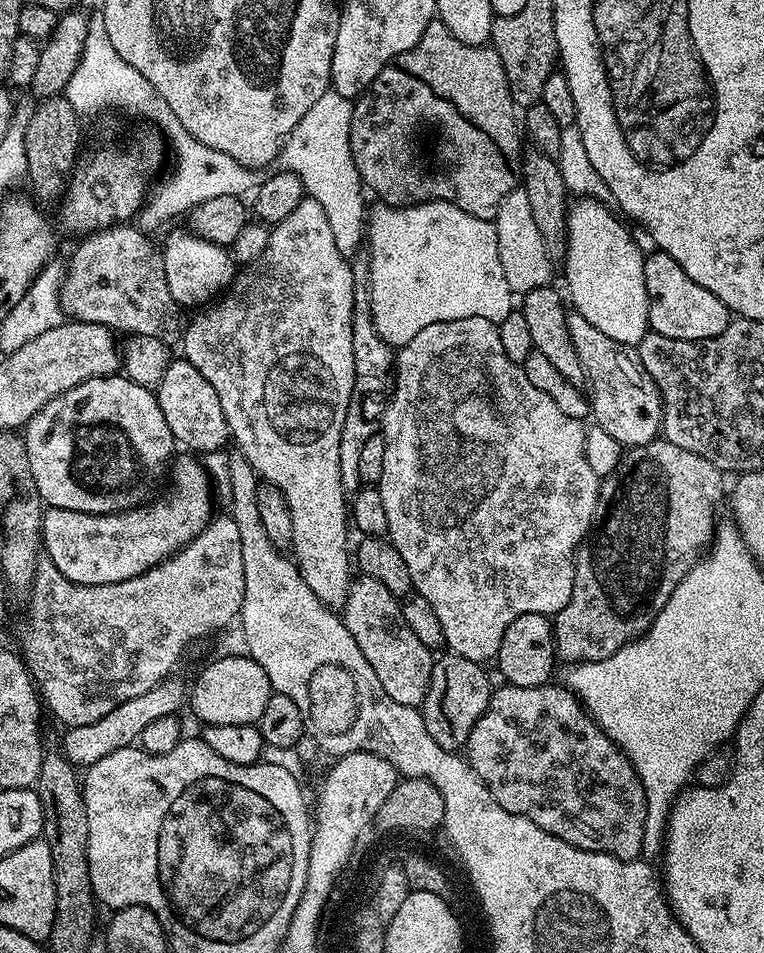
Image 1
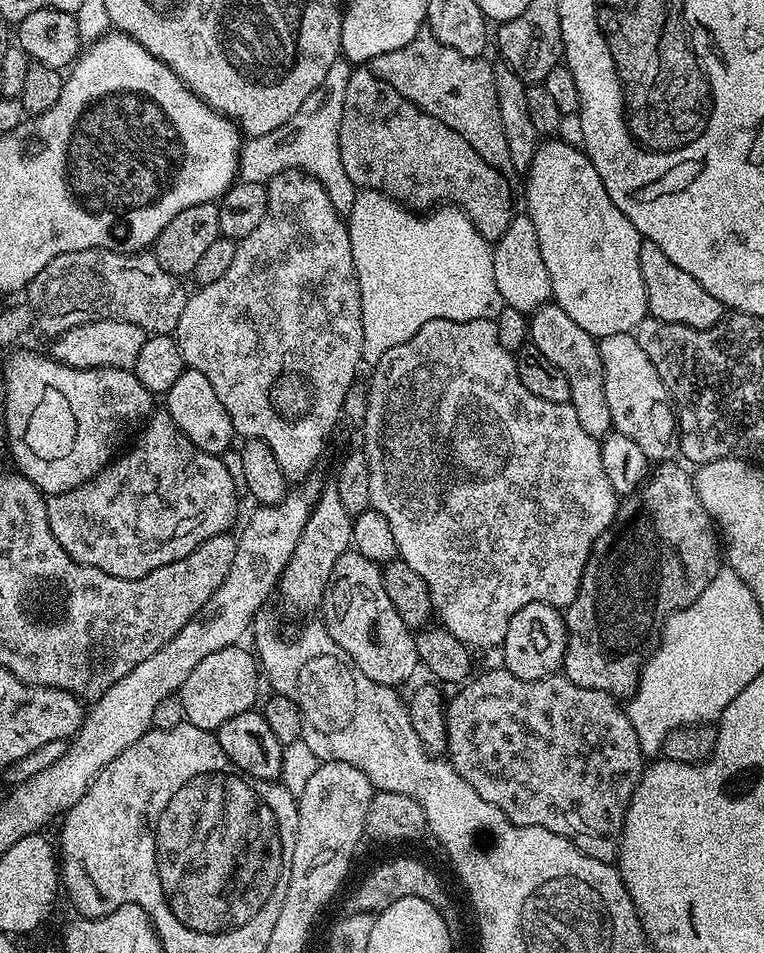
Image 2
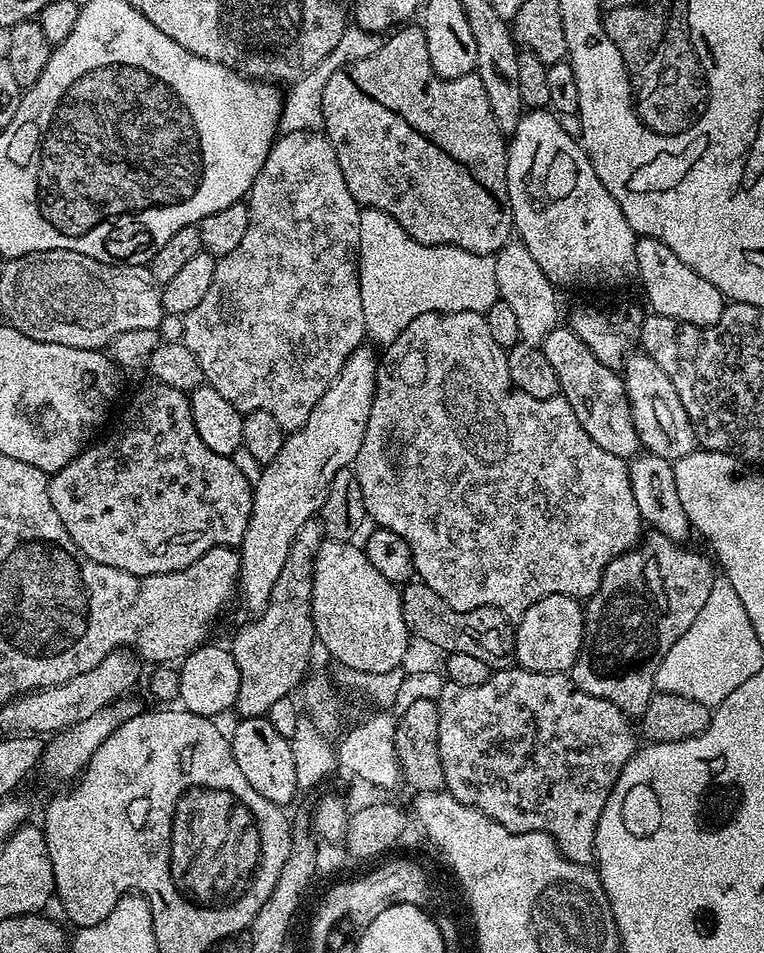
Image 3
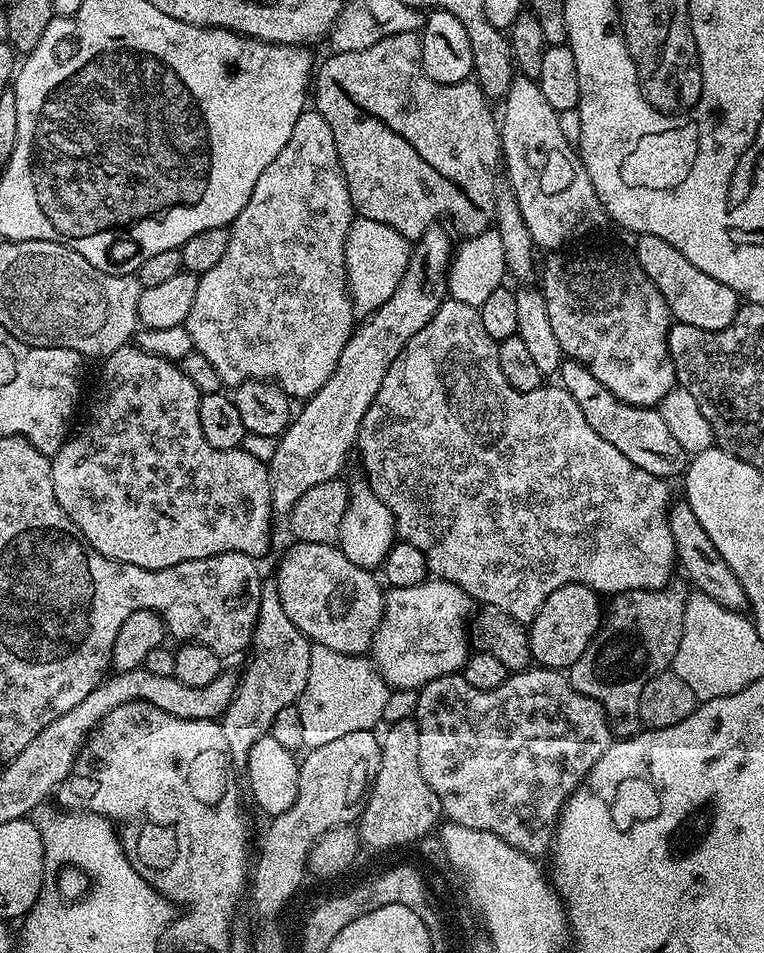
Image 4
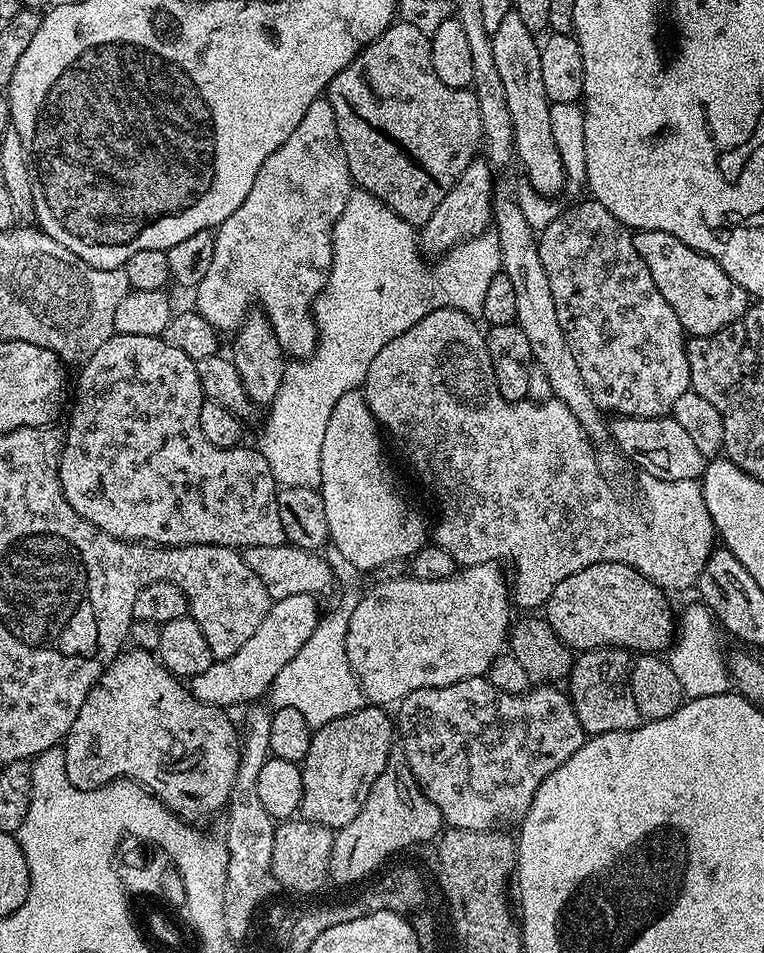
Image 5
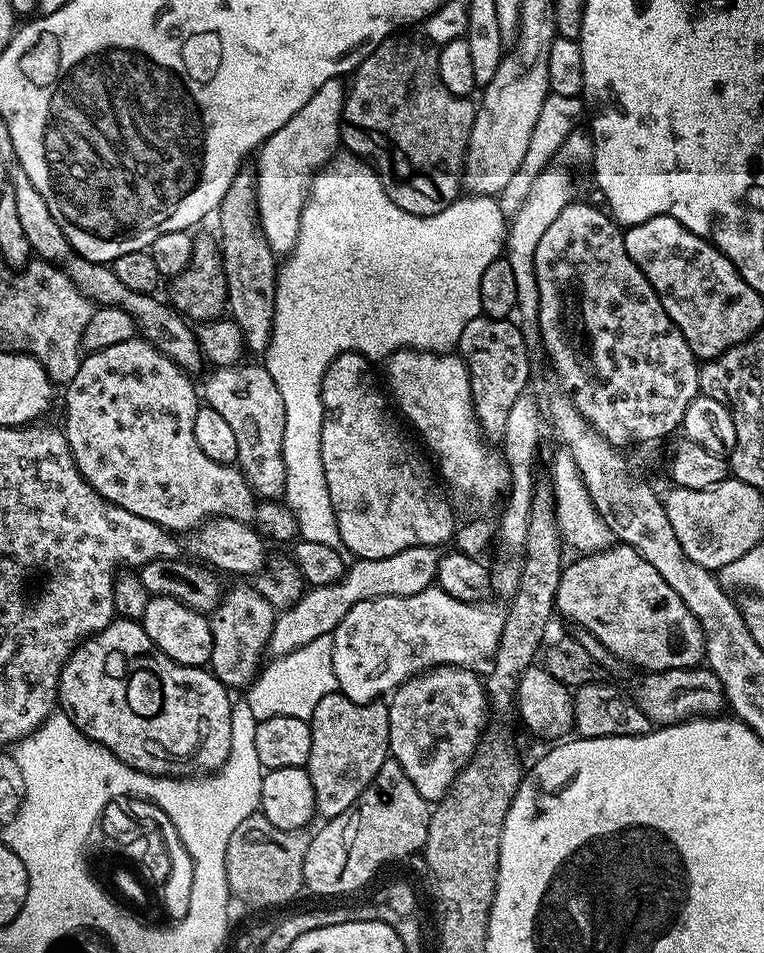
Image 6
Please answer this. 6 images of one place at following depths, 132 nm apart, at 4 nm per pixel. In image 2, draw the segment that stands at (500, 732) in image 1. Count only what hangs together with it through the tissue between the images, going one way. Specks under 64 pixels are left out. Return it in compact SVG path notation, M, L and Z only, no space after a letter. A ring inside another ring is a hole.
M497 666L497 668L490 669L489 672L482 673L480 677L478 676L469 679L457 691L461 692L453 700L451 697L447 701L448 750L446 759L448 763L452 765L458 775L466 778L466 782L470 782L470 786L474 786L475 792L483 800L490 802L490 806L498 806L498 810L502 810L502 814L506 814L506 818L510 822L522 826L538 826L550 830L554 834L562 834L562 838L574 842L574 846L578 846L578 850L590 854L590 858L615 861L620 854L620 836L624 833L624 819L628 803L632 801L640 775L643 774L646 767L646 757L640 748L638 734L634 734L634 726L630 722L627 711L621 705L620 708L616 705L619 704L617 697L602 690L586 690L582 686L574 686L574 682L570 682L563 674L547 676L541 680L523 680L514 678L514 674L510 674L507 668Z

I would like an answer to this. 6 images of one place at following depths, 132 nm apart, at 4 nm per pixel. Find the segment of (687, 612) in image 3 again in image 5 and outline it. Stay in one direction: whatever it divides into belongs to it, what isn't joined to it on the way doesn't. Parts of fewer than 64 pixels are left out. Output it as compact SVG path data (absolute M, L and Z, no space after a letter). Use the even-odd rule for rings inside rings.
M589 648L572 661L572 671L566 677L566 691L589 737L607 732L629 732L639 728L642 717L634 702L632 684L628 681L630 653L627 648Z

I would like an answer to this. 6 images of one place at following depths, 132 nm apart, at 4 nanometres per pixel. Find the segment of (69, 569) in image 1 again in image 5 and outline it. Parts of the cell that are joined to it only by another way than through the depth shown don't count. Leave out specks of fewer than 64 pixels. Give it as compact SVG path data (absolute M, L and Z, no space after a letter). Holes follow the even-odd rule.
M113 334L113 336L111 336L111 337L110 337L110 338L106 338L106 342L102 342L102 346L98 346L98 350L94 350L94 354L93 354L93 355L92 355L92 357L91 357L91 358L89 358L89 359L88 359L88 361L86 361L86 363L84 363L84 364L83 364L83 365L82 365L82 367L81 367L81 368L80 368L80 369L79 369L79 372L80 372L80 377L78 377L78 378L77 378L77 380L76 380L76 377L75 377L75 380L74 380L74 399L73 399L73 400L72 400L72 401L71 401L71 404L72 404L72 403L73 403L73 404L72 404L72 417L70 417L70 418L69 418L69 420L68 420L68 432L67 432L67 428L66 428L66 435L65 435L65 436L64 436L64 437L63 437L63 440L62 440L62 447L61 447L61 450L60 450L60 481L61 481L61 482L62 482L62 490L63 490L63 491L64 491L64 493L65 493L65 494L66 494L66 502L70 502L70 506L74 506L74 510L75 510L75 511L76 511L76 512L77 512L77 513L78 513L78 515L79 515L79 516L81 516L81 517L82 517L82 518L86 518L86 522L90 522L90 523L91 523L91 524L93 524L93 525L94 525L94 526L98 526L98 530L102 530L102 531L103 531L103 532L105 532L105 533L106 533L106 534L110 534L110 535L111 535L111 536L113 536L113 537L114 537L114 538L118 538L118 539L119 539L119 540L131 540L131 541L133 541L133 542L143 542L143 543L146 543L146 544L151 544L151 545L153 545L153 546L159 546L159 547L161 547L161 548L181 548L181 547L182 547L182 546L186 546L186 545L187 545L187 544L213 544L213 545L214 545L214 546L226 546L226 547L227 547L227 548L235 548L235 549L237 549L237 550L243 550L243 549L245 549L245 548L249 548L249 547L250 547L250 546L282 546L282 545L283 545L283 544L286 544L286 543L288 543L288 535L287 535L287 534L286 534L286 530L282 530L282 518L281 518L281 517L280 517L280 515L278 515L278 502L277 502L277 501L276 501L276 493L277 493L277 491L278 491L278 485L277 485L277 483L276 483L276 479L275 479L275 478L274 478L274 474L270 474L270 465L269 465L269 464L268 464L268 463L266 463L266 458L262 458L262 454L261 454L261 453L260 453L260 451L258 451L258 450L257 450L257 449L256 449L256 448L255 448L255 447L252 447L252 448L244 448L244 447L245 447L245 446L237 446L237 447L234 447L234 448L219 448L219 447L218 447L218 446L214 446L214 442L210 442L210 441L209 441L209 440L207 440L207 439L206 439L206 434L202 434L202 422L201 422L201 421L200 421L200 419L201 419L201 418L202 418L202 406L203 406L203 405L204 405L204 402L205 402L205 399L206 399L206 397L205 397L205 395L204 395L204 391L203 391L203 390L202 390L202 382L201 382L201 381L200 381L200 379L199 379L199 378L198 378L198 370L197 370L197 369L196 369L196 361L194 361L194 360L191 360L191 358L189 358L189 356L187 356L187 355L186 355L186 354L182 354L182 350L177 350L177 349L176 349L176 348L175 348L175 346L170 346L170 342L166 342L166 341L165 341L165 340L164 340L164 339L163 339L163 338L161 338L161 337L159 337L159 336L147 336L147 335L146 335L146 334Z

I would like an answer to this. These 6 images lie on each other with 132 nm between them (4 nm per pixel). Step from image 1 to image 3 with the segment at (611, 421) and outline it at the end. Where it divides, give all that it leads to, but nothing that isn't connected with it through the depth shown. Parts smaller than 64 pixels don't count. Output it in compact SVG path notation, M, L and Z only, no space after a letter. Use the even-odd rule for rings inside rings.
M632 354L624 362L622 375L641 445L656 456L673 462L697 451L696 432L686 414L686 406L682 406L682 398L678 398L678 390L674 390L674 382L666 378L662 366L658 366L658 362L648 356Z

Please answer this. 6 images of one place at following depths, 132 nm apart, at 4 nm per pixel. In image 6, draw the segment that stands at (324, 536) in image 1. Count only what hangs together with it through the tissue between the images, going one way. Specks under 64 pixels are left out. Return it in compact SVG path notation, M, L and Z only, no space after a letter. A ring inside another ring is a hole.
M331 80L325 82L319 88L318 94L286 122L286 126L279 128L274 135L264 141L258 149L258 155L255 157L256 168L254 175L256 178L256 218L259 231L262 233L265 242L271 246L272 251L277 254L287 254L291 252L294 242L298 238L298 230L302 222L302 210L308 201L308 191L312 185L312 179L317 172L337 155L340 144L340 124L344 120L344 98L346 88L340 80Z

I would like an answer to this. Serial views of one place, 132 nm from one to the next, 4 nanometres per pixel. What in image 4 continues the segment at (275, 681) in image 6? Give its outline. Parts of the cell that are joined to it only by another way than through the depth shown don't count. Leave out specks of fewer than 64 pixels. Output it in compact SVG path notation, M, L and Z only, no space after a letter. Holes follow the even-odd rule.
M313 644L306 688L296 703L302 714L305 747L318 748L345 734L375 729L388 708L390 695L392 690L369 659Z

